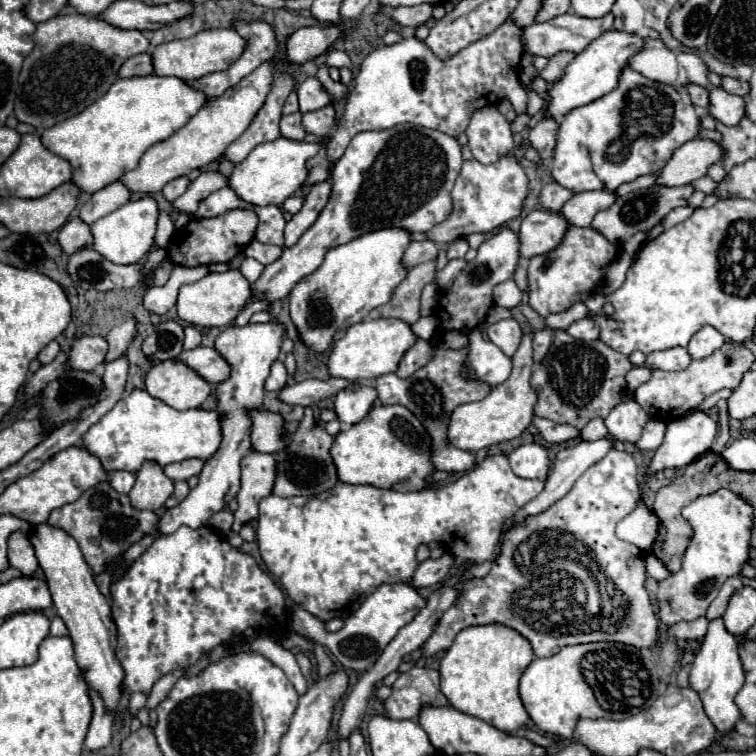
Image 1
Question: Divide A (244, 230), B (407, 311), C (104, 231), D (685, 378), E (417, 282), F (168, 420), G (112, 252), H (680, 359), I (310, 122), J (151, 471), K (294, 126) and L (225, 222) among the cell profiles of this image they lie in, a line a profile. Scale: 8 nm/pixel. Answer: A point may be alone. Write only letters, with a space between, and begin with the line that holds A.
A L
B E
C G
D
F
H
I
J
K

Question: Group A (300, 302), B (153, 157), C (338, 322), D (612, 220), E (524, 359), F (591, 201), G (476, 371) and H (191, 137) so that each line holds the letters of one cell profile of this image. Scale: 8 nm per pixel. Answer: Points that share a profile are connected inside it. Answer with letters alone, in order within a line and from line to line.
A C
B H
D
E
F
G

